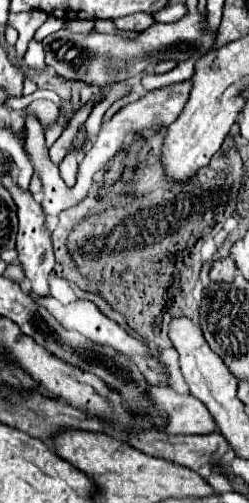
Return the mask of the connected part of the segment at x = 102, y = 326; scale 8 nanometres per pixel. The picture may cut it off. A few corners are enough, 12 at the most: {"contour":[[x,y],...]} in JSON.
{"contour":[[36,298],[64,328],[126,354],[150,380],[150,348],[92,302]]}

